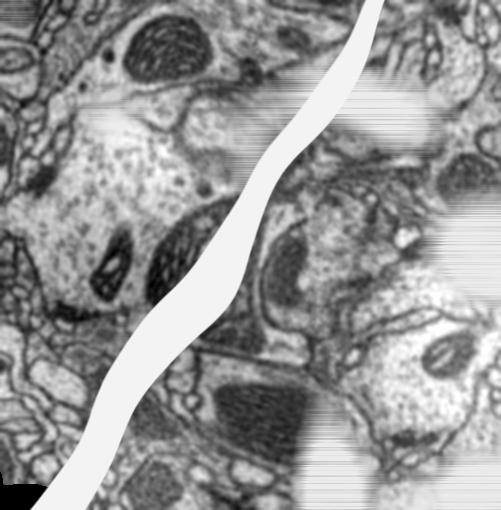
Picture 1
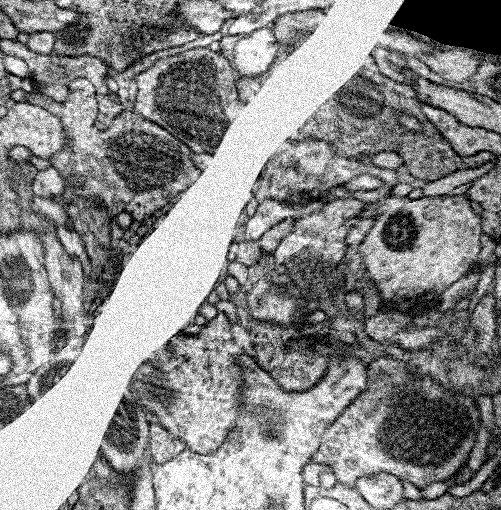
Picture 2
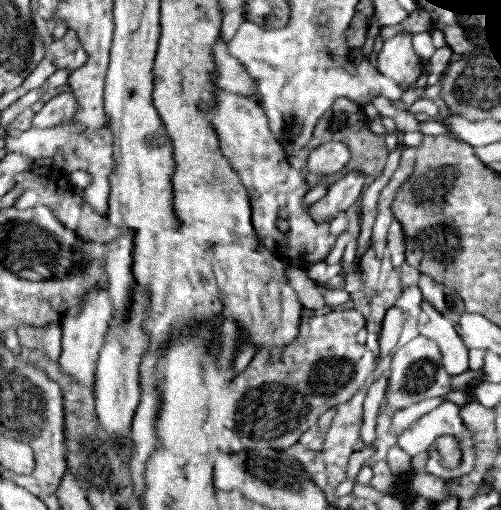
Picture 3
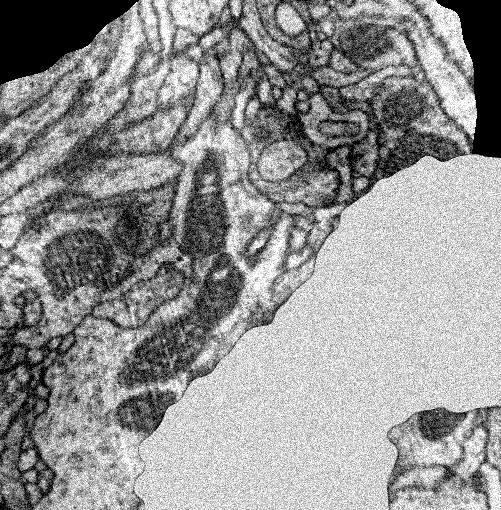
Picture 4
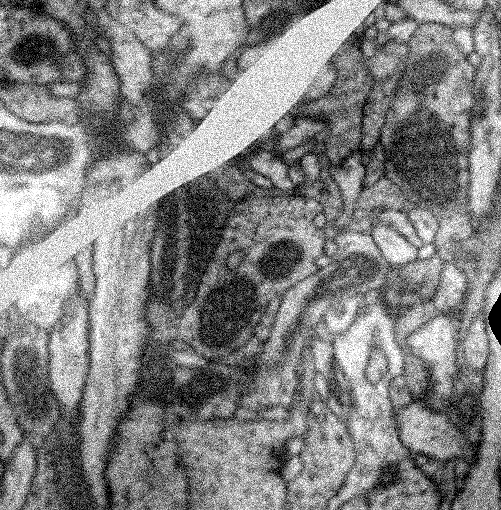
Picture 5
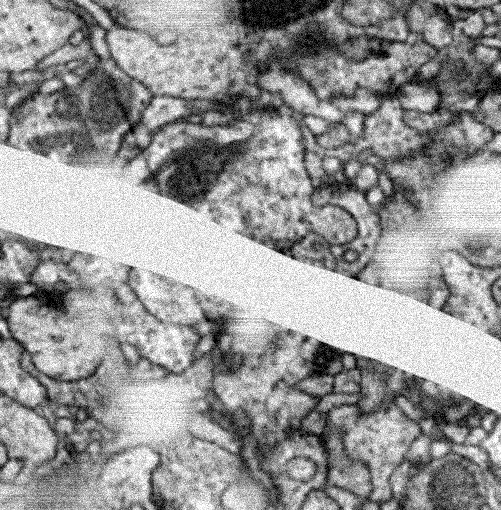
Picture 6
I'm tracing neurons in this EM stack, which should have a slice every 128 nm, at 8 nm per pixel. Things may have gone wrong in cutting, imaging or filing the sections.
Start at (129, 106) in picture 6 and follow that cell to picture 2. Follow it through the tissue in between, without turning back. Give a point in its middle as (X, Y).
(103, 509)

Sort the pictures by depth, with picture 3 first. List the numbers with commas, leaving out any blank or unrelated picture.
3, 5, 4, 1, 2, 6

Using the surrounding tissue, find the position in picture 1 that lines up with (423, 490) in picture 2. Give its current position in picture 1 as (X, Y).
(185, 417)

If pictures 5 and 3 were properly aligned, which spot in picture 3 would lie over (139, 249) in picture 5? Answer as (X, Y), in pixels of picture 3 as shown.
(184, 342)

